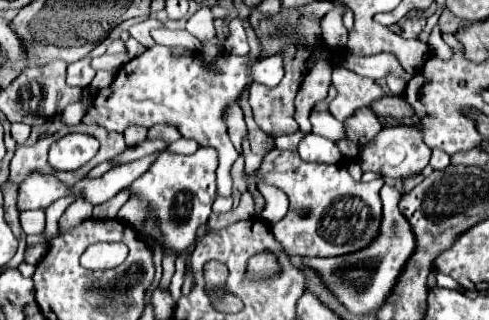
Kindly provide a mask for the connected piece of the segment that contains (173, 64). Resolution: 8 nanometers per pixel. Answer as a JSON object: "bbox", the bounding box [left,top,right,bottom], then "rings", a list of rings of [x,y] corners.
{"bbox":[83,46,285,196],"rings":[[[153,46],[145,50],[139,58],[125,64],[109,88],[99,90],[95,104],[87,112],[83,122],[105,126],[111,132],[123,132],[129,124],[141,124],[145,128],[151,128],[153,124],[171,124],[179,128],[183,138],[195,138],[199,146],[217,148],[217,194],[231,196],[231,166],[237,160],[237,150],[227,134],[227,108],[239,98],[243,88],[255,80],[269,88],[277,86],[283,78],[285,68],[281,56],[259,60],[253,54],[235,56],[225,50],[219,52],[211,60],[211,64],[211,68],[205,66],[203,54],[195,50],[175,56],[167,46]]]}

